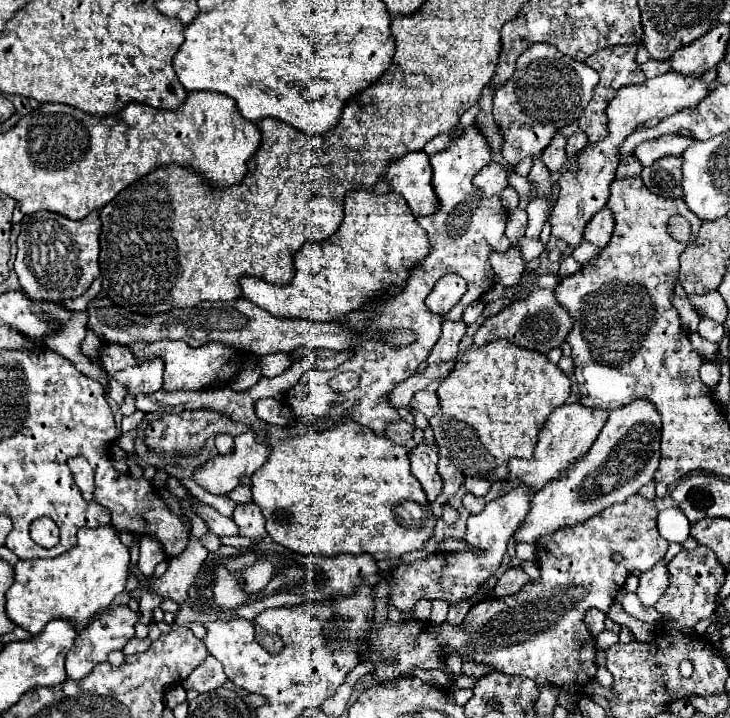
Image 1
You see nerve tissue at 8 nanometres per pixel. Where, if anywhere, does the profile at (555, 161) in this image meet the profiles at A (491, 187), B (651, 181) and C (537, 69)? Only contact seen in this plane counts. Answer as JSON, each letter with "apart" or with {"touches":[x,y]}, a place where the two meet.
{"A":"apart","B":"apart","C":{"touches":[548,144]}}

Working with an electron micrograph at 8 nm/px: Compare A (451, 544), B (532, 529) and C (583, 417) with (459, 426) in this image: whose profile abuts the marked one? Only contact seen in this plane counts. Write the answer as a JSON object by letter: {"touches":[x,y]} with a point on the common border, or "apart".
{"A":"apart","B":"apart","C":{"touches":[535,443]}}

